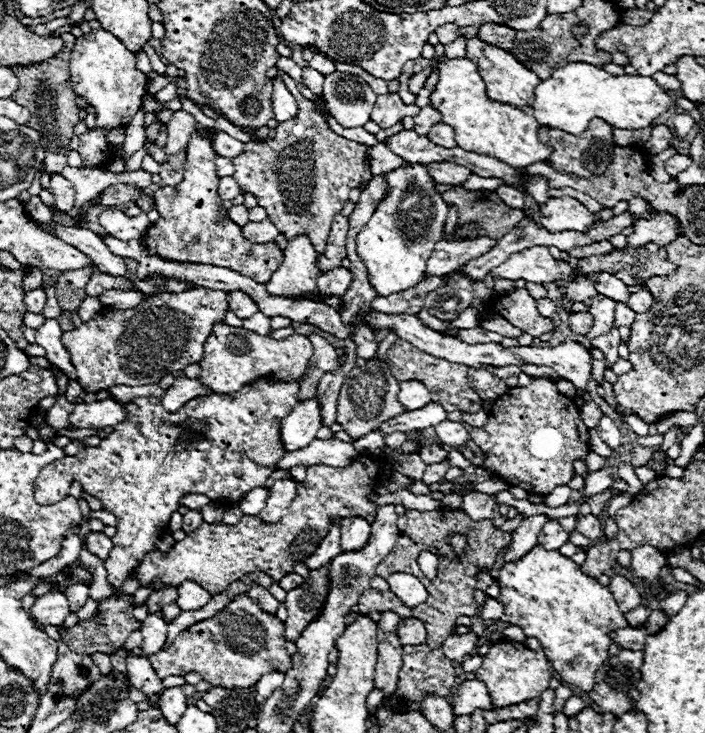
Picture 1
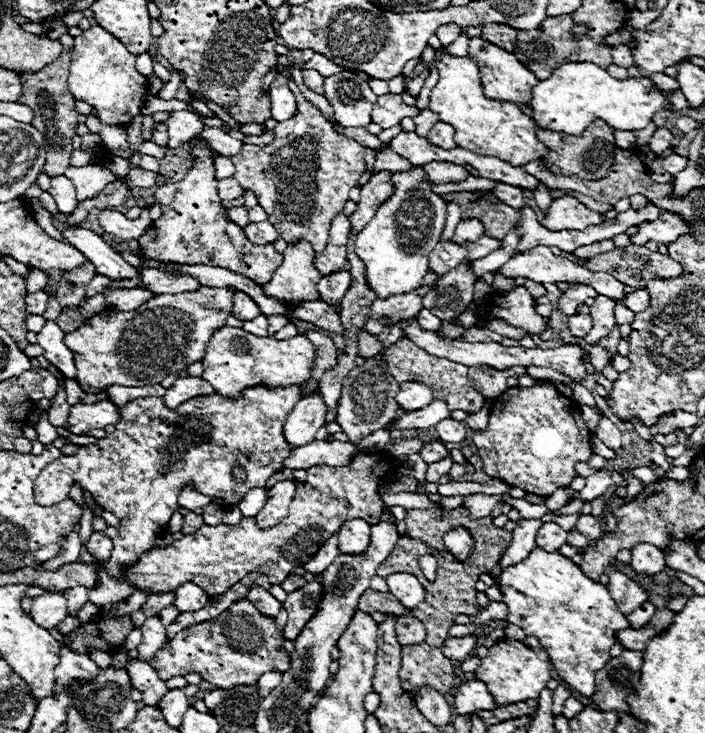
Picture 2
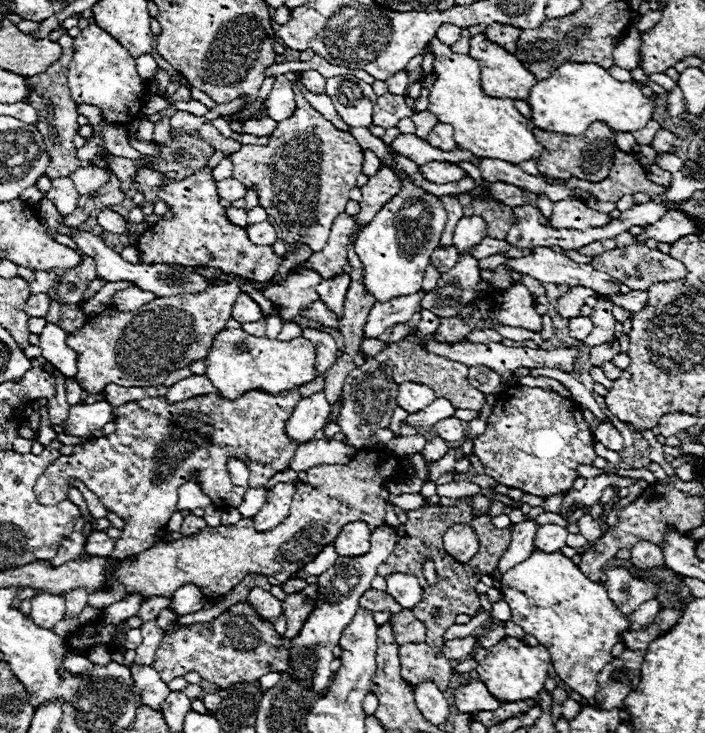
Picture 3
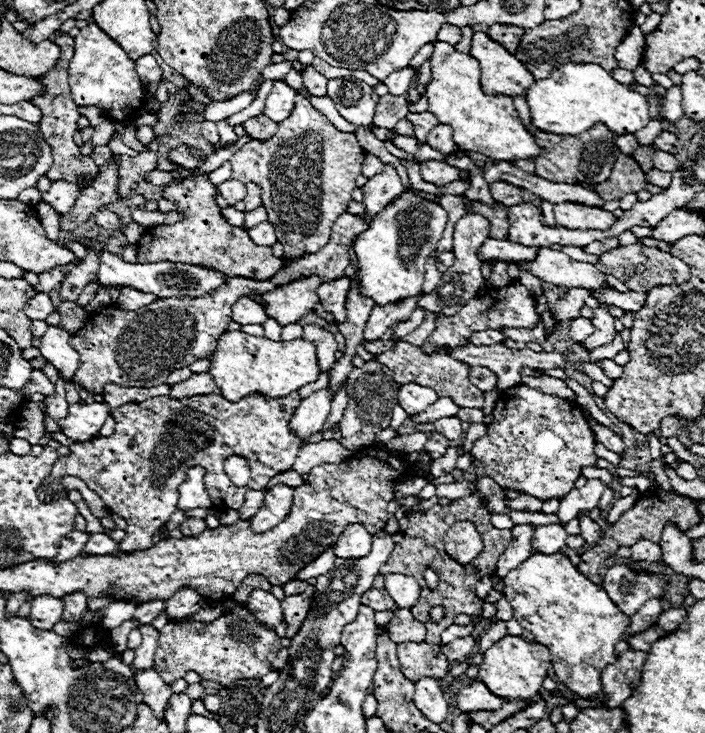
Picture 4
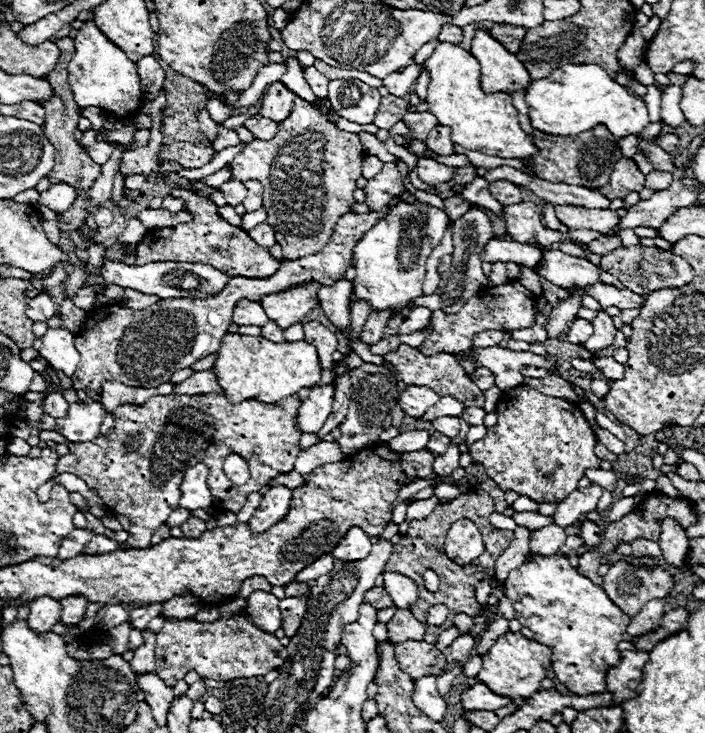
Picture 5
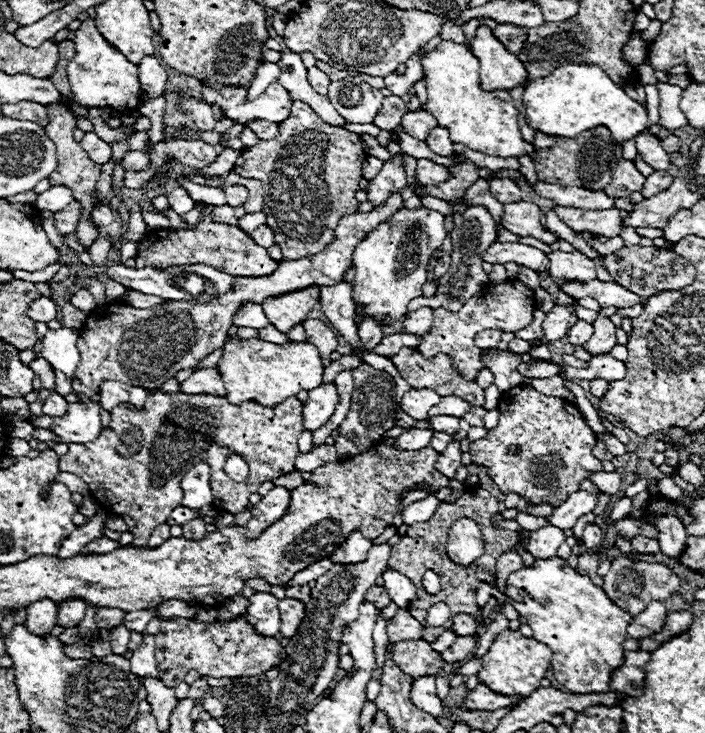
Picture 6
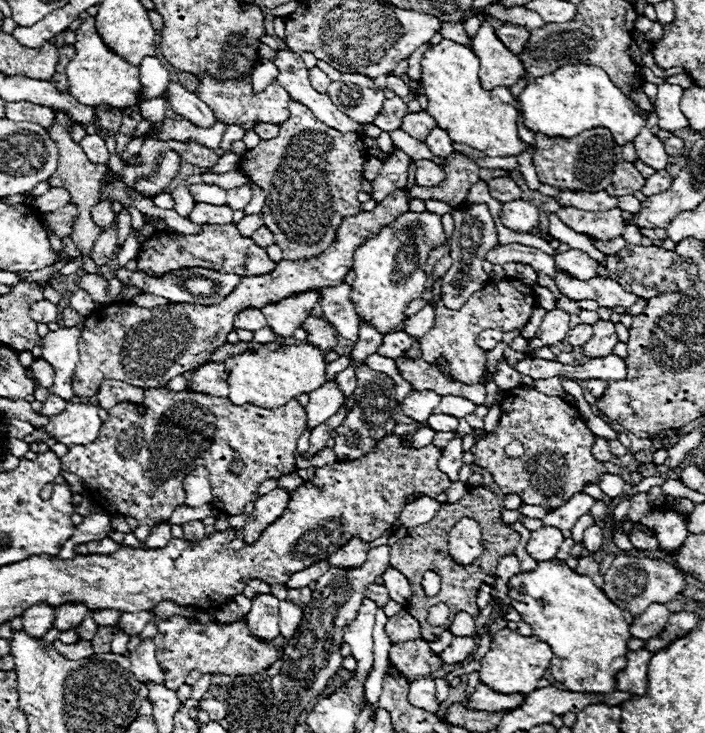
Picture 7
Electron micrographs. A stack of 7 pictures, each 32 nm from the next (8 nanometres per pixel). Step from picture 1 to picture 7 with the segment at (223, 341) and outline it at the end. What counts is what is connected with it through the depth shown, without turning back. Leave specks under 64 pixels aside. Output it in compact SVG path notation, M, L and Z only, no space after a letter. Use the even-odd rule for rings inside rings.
M284 346L276 352L244 352L224 360L230 370L230 402L254 404L262 408L284 408L300 394L310 394L326 382L326 362L314 346Z

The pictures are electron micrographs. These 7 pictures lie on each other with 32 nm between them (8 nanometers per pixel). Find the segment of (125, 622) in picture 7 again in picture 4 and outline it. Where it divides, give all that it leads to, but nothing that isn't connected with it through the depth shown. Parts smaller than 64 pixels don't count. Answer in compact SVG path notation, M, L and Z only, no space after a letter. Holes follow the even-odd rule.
M146 602L146 604L140 604L140 608L134 610L134 620L138 622L138 628L152 622L162 610L164 610L166 602Z

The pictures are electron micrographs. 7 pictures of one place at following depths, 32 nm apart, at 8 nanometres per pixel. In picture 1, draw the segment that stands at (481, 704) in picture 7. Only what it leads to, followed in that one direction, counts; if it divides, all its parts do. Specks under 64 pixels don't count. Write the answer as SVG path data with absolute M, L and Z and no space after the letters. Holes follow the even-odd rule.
M466 680L456 688L452 696L452 708L456 716L464 716L472 714L476 708L494 710L494 704L486 686L480 680Z

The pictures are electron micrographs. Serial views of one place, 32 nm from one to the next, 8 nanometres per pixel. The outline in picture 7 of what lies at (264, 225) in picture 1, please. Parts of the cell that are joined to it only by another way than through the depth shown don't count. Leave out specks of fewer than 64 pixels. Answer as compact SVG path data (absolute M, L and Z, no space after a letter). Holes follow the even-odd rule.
M260 226L260 228L254 232L252 238L254 238L254 244L258 244L258 246L262 246L262 248L268 248L268 246L274 244L272 234L270 234L270 230L266 230L266 226Z

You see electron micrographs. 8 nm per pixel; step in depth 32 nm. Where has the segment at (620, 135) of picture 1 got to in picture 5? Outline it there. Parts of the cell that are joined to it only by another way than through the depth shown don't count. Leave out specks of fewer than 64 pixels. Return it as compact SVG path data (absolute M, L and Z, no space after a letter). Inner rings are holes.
M628 136L628 138L618 140L618 146L620 146L622 154L628 156L628 158L634 158L634 154L638 152L638 140L636 140L636 136Z

